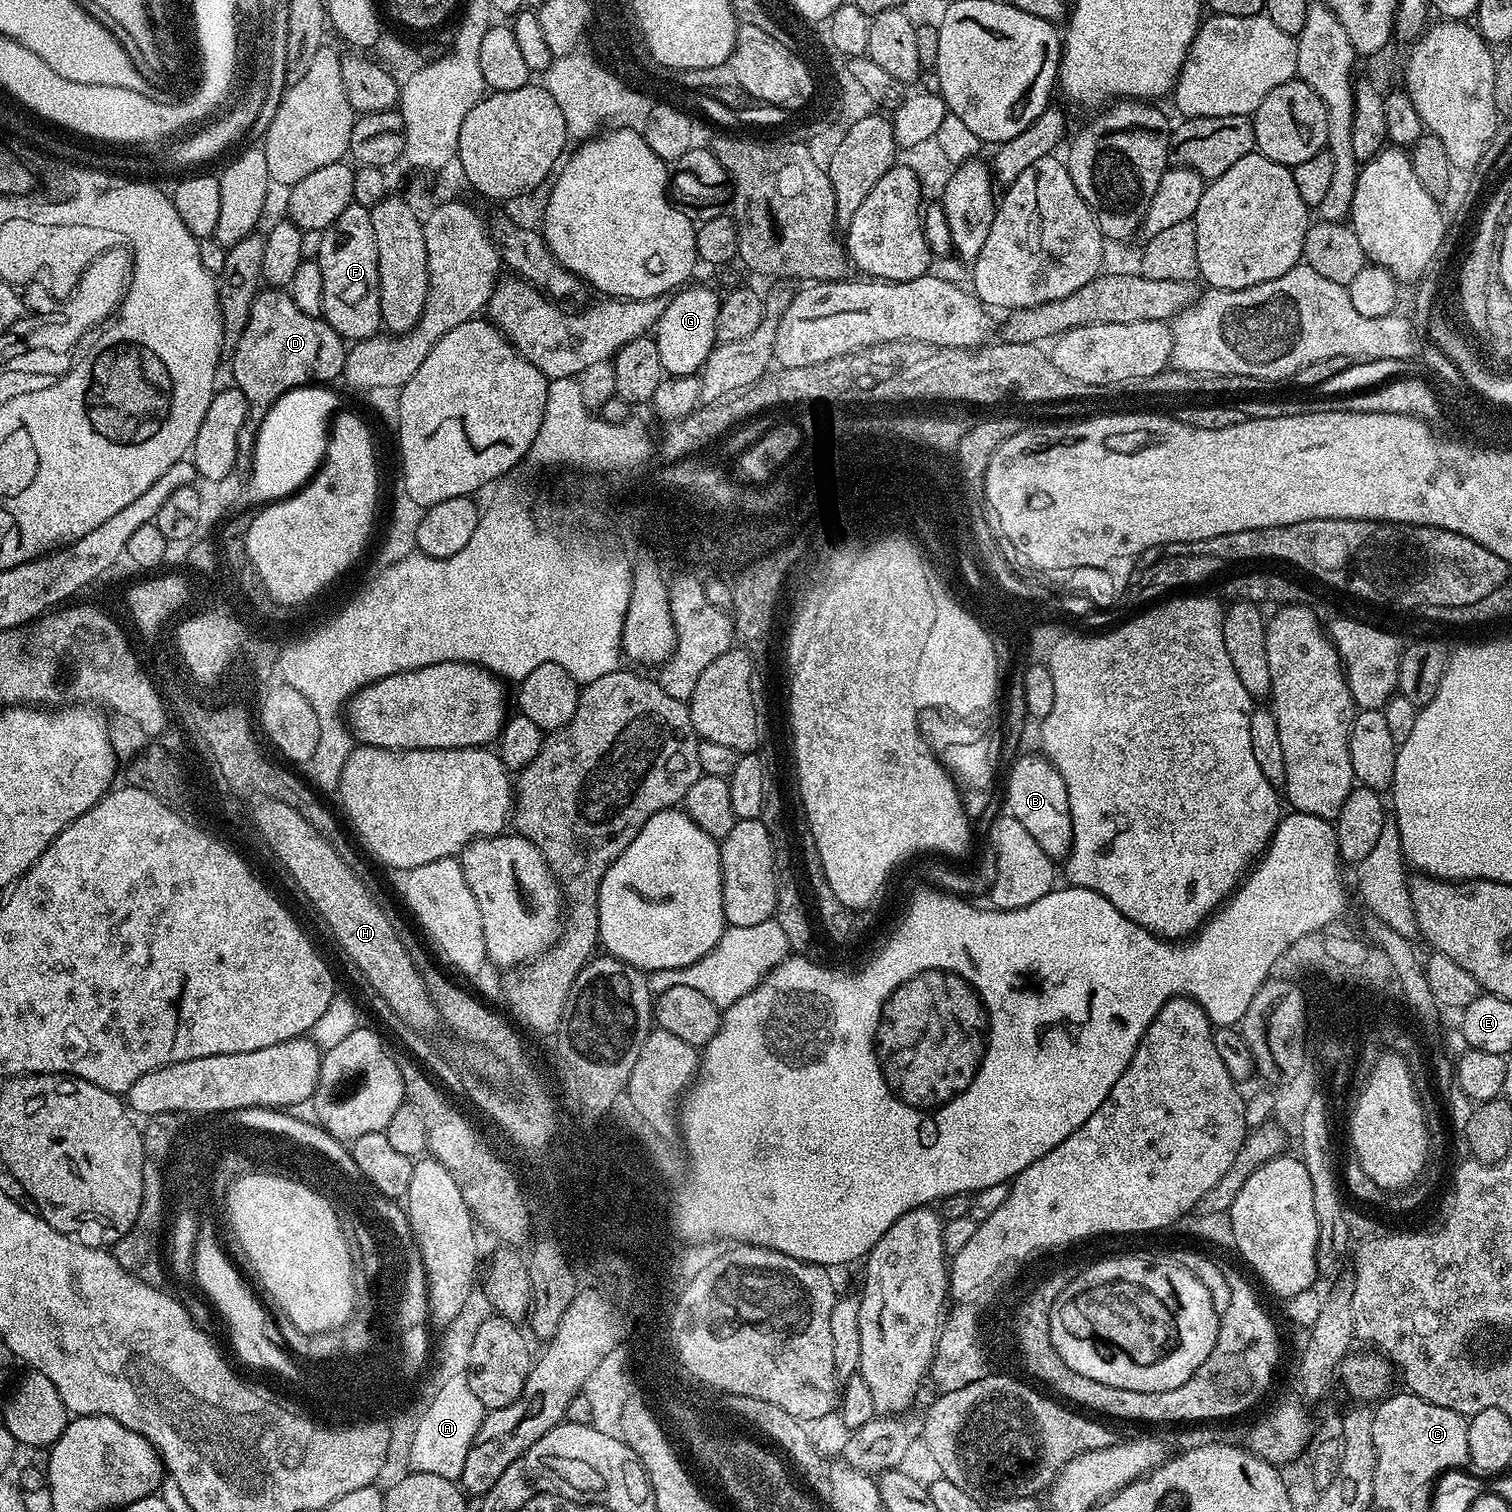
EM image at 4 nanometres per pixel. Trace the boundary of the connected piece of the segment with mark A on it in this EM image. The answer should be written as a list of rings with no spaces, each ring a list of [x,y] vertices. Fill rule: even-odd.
[[[466,1375],[456,1376],[448,1381],[439,1396],[431,1397],[429,1406],[423,1409],[421,1417],[417,1422],[416,1434],[412,1441],[409,1452],[409,1469],[413,1472],[441,1475],[442,1478],[450,1478],[457,1481],[466,1464],[466,1456],[469,1454],[470,1446],[476,1437],[481,1424],[484,1421],[486,1410],[482,1402],[475,1396],[474,1390],[470,1389],[469,1379]]]

